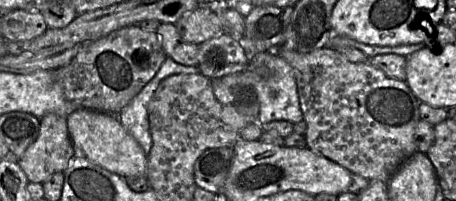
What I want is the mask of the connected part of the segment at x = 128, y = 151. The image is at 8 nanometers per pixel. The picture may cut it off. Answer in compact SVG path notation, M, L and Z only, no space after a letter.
M79 108L75 111L73 111L69 116L67 117L67 129L68 133L70 135L70 138L72 140L72 143L74 147L77 149L76 154L81 154L85 156L89 161L92 163L108 170L109 172L112 172L114 174L117 174L123 178L128 178L128 177L141 177L141 176L146 176L147 177L147 157L146 154L144 153L143 149L141 146L138 144L138 142L130 135L126 129L123 127L121 122L118 120L117 115L112 115L108 113L102 113L99 111L94 111L94 110L88 110L84 108Z

